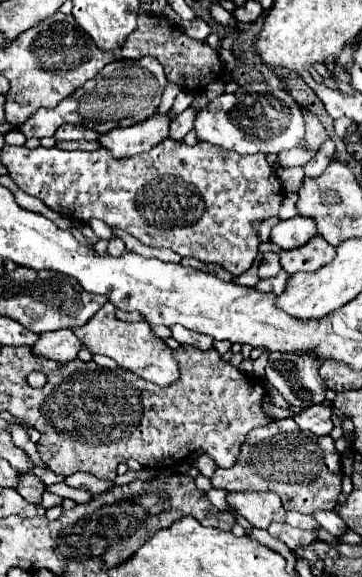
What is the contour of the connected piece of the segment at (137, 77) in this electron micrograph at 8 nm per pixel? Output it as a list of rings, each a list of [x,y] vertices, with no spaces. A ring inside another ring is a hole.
[[[143,56],[141,60],[119,60],[103,68],[103,72],[89,80],[89,84],[81,86],[69,100],[63,100],[59,108],[39,108],[35,116],[19,126],[19,130],[27,138],[45,138],[53,136],[61,124],[81,124],[99,134],[137,124],[157,112],[165,84],[165,70],[157,58]]]

